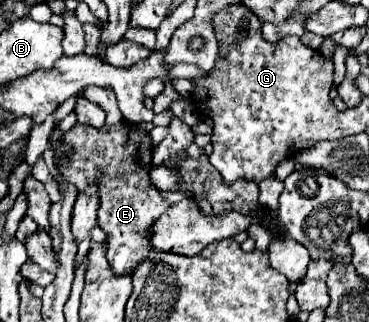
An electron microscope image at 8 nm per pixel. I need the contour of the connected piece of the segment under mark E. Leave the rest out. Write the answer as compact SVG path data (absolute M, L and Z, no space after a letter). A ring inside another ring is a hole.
M126 120L116 126L102 128L76 124L64 134L64 144L72 148L72 156L62 166L62 176L68 178L68 182L76 184L78 190L84 190L90 184L98 186L98 226L108 236L106 256L112 272L116 276L132 274L150 252L150 226L170 206L162 200L160 192L148 182L148 168L152 166L150 136Z

